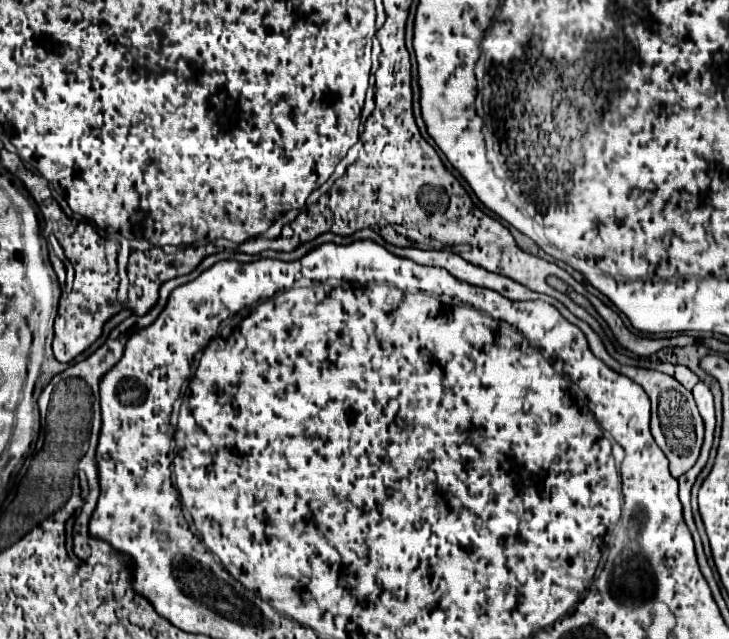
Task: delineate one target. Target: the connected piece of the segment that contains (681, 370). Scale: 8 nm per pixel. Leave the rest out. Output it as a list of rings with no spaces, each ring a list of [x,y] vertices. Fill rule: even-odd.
[[[666,363],[666,373],[668,375],[674,375],[686,389],[692,389],[698,381],[698,377],[686,367],[686,365],[672,365],[672,363]]]

